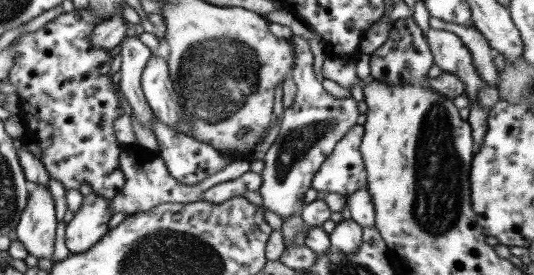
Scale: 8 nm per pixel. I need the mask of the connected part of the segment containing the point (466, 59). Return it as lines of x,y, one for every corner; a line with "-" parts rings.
430,27
425,34
434,56
434,64
443,73
450,72
463,81
464,95
467,96
471,109
471,104
479,103
476,96
485,82
474,67
469,49
454,32

